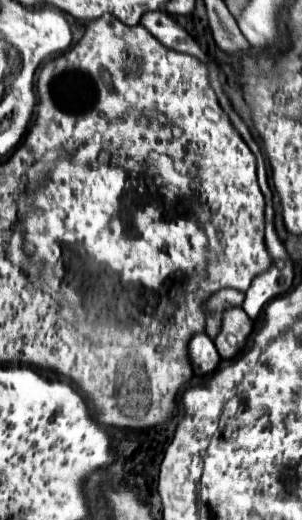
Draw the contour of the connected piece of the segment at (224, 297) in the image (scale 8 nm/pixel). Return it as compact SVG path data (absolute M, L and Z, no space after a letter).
M223 288L207 298L207 302L203 304L203 312L205 312L205 334L209 338L215 338L221 328L223 310L231 306L241 306L243 298L245 298L243 292L233 288Z

